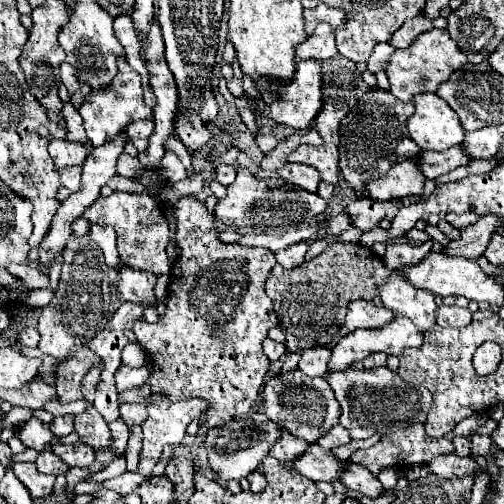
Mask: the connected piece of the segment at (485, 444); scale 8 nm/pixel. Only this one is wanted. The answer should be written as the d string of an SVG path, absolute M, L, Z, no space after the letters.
M475 433L473 439L471 439L471 451L475 455L489 455L491 453L491 445L493 445L491 437L483 437L483 435Z

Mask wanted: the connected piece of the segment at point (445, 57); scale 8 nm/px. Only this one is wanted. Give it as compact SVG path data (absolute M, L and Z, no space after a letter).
M445 29L425 31L413 41L413 45L409 45L409 49L397 49L391 55L385 69L389 85L391 85L389 91L401 101L413 101L413 97L423 91L435 91L443 81L449 79L453 71L457 71L465 63L467 63L465 55L449 39L449 33L445 33Z

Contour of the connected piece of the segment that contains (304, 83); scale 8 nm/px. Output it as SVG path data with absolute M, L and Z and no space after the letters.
M299 61L297 63L297 71L293 75L293 81L287 83L285 87L281 85L281 99L273 101L271 105L265 105L261 103L261 95L257 93L253 81L249 77L243 77L243 87L245 87L245 95L249 95L251 99L255 99L257 103L257 111L259 115L263 117L269 117L277 123L283 123L283 125L289 125L293 129L309 129L313 125L313 119L317 117L317 113L321 111L321 105L323 105L323 93L321 93L321 63L319 61Z

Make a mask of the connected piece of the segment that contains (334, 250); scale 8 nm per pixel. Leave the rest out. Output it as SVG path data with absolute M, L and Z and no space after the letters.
M331 243L321 255L295 269L275 265L265 281L265 293L273 299L279 329L285 333L289 351L303 351L309 347L329 347L339 333L345 319L347 305L353 299L373 301L379 295L377 287L385 283L391 269L361 243Z

